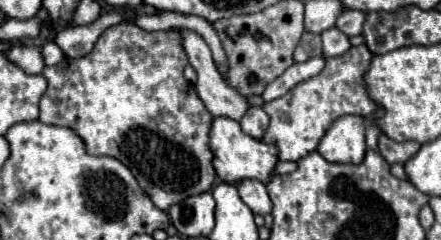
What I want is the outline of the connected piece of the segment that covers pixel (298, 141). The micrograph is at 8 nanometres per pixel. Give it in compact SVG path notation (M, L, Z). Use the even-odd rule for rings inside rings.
M367 45L351 47L349 53L341 57L329 57L325 69L295 85L289 93L283 97L269 101L263 105L265 113L269 115L269 127L263 135L263 143L277 145L279 161L297 161L309 153L313 153L325 135L325 131L331 127L331 123L343 115L359 115L369 117L377 111L377 105L369 99L365 91L363 75L369 67L373 53L367 49Z

